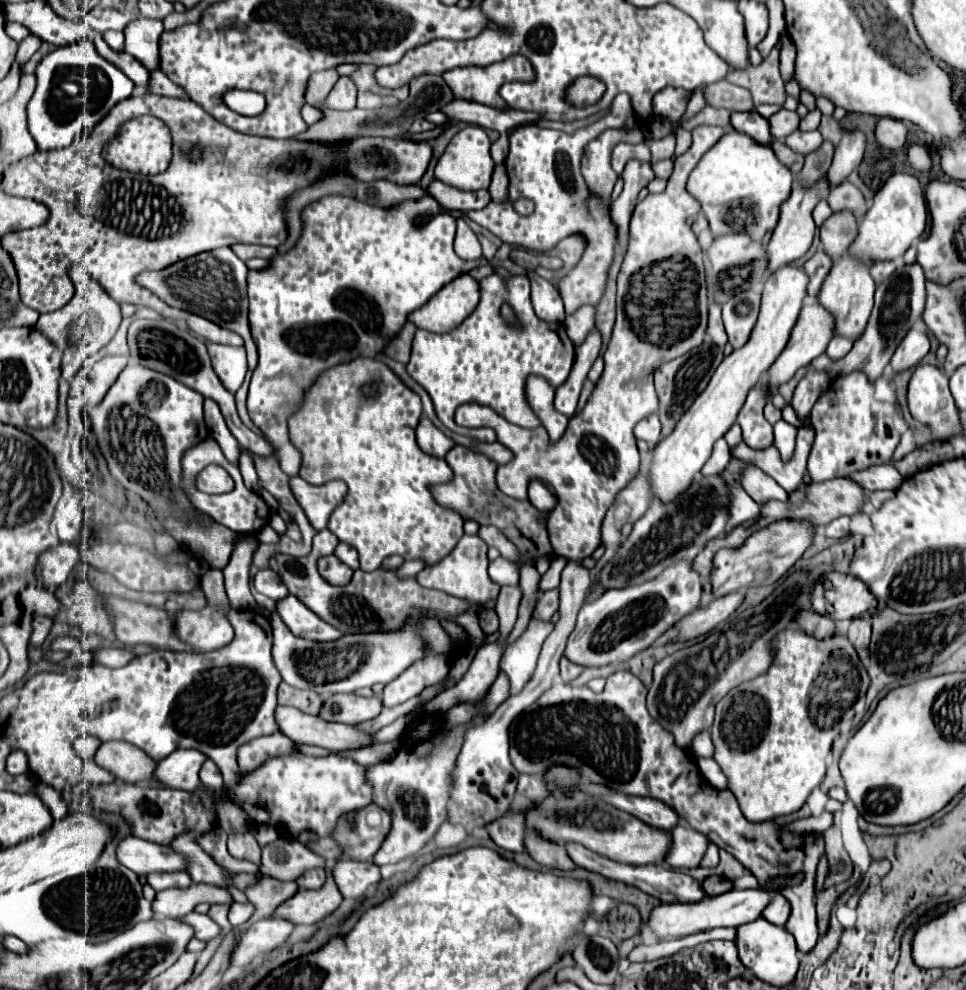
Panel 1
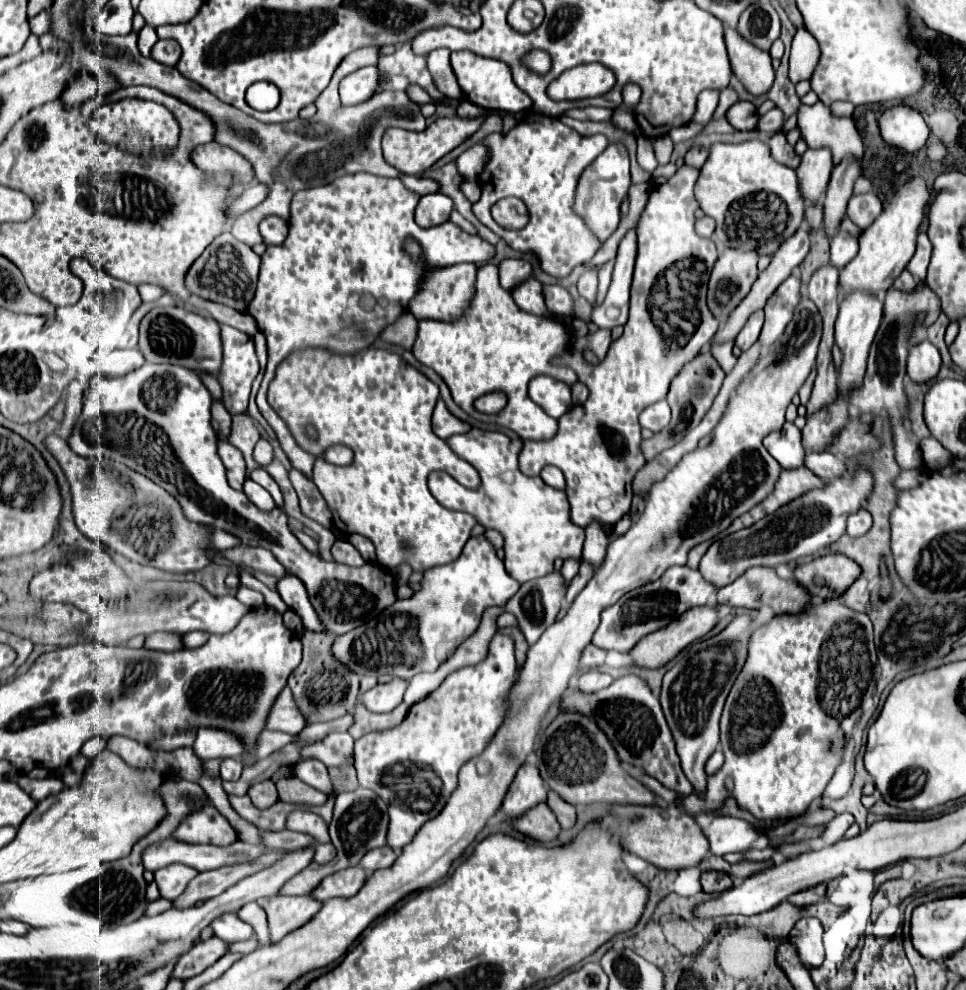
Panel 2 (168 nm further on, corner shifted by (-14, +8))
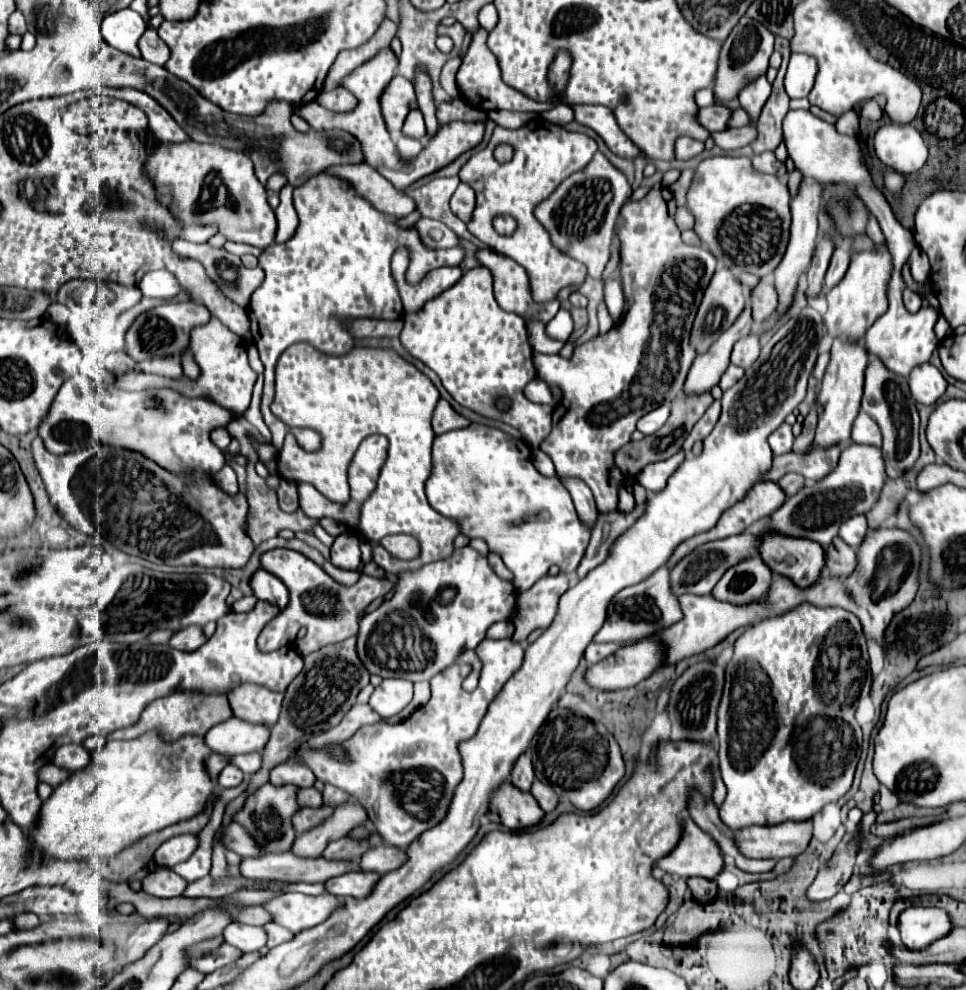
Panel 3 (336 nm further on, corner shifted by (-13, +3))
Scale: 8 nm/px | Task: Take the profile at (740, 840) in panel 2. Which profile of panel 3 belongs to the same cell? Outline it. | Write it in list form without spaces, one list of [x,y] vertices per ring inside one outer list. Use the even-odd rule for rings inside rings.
[[[785,821],[771,827],[743,827],[735,833],[735,845],[745,857],[775,859],[795,857],[805,851],[811,839],[809,821]]]

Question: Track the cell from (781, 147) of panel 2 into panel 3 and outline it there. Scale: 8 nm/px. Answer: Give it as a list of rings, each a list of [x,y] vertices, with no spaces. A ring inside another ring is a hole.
[[[771,151],[771,153],[761,153],[761,155],[755,155],[753,157],[753,167],[755,169],[759,169],[761,173],[773,173],[773,175],[777,175],[777,177],[785,177],[787,175],[787,167],[785,167],[785,163],[781,163],[777,157],[775,157],[775,153]]]

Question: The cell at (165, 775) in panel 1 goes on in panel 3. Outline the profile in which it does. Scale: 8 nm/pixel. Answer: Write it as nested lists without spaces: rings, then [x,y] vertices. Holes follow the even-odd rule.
[[[231,717],[209,729],[205,745],[219,755],[241,755],[261,751],[269,739],[269,729],[263,725],[251,725],[239,717]]]

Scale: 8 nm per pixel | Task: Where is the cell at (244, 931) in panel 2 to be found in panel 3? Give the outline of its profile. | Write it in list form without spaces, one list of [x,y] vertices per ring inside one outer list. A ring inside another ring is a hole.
[[[231,923],[227,925],[227,929],[223,929],[223,941],[235,945],[243,953],[249,953],[249,951],[259,951],[267,943],[267,935],[261,927]]]

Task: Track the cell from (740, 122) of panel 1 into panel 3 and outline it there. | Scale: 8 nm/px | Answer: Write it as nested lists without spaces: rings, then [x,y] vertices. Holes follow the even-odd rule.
[[[711,105],[711,107],[699,111],[699,123],[705,125],[711,133],[727,129],[729,119],[731,119],[731,109],[725,105]]]

